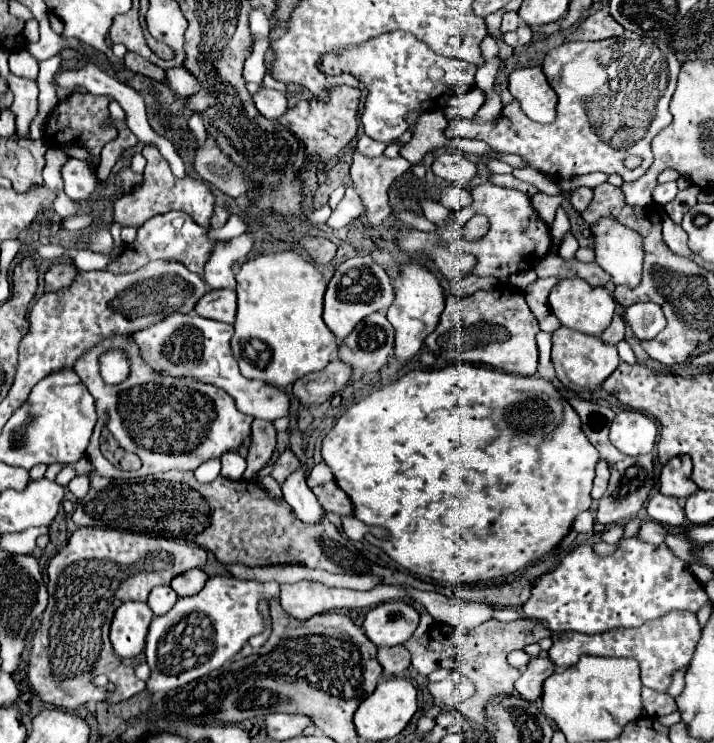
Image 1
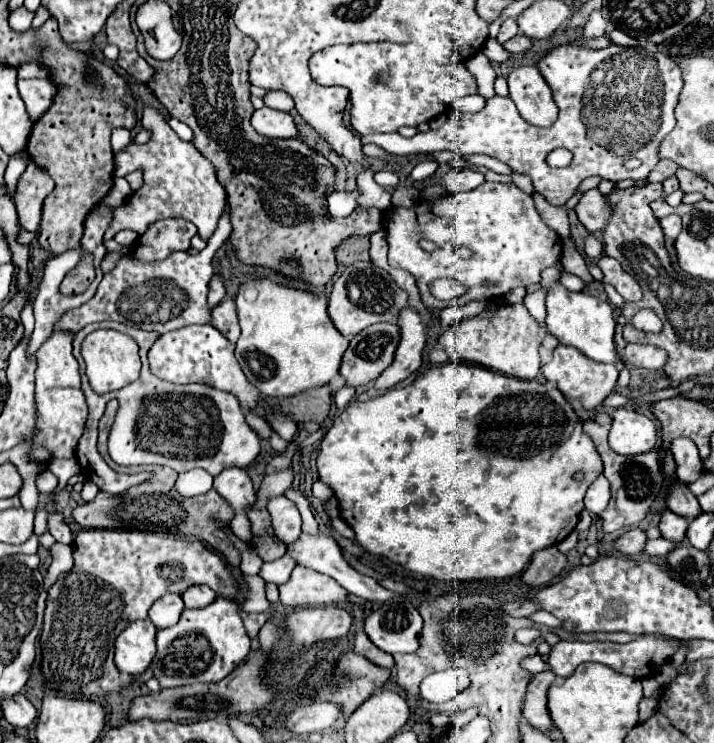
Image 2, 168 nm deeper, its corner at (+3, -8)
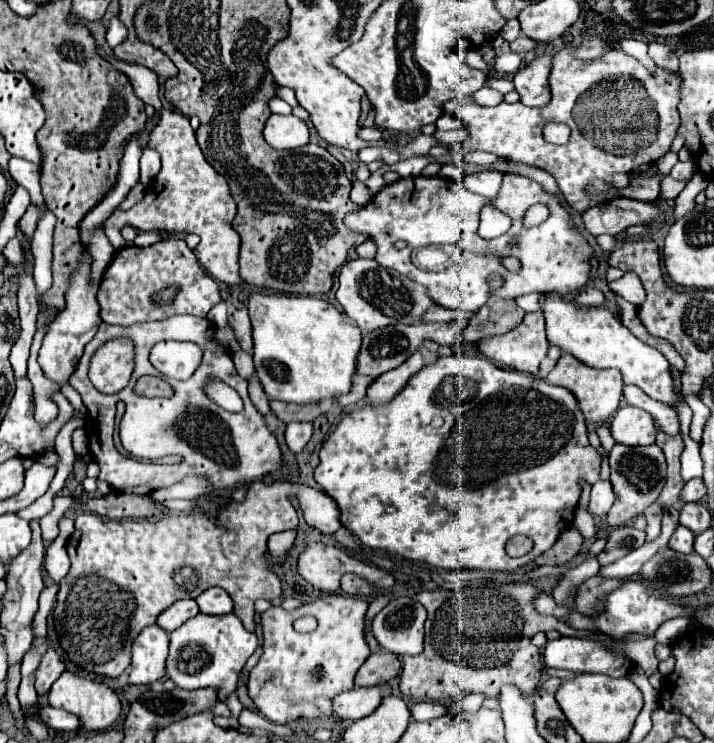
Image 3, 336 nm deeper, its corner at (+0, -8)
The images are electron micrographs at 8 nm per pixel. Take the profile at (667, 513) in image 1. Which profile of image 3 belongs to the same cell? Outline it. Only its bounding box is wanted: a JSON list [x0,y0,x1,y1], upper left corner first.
[668,526,694,554]

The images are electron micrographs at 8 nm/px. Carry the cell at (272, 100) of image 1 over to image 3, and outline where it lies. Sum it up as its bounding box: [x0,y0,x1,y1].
[264,114,308,150]

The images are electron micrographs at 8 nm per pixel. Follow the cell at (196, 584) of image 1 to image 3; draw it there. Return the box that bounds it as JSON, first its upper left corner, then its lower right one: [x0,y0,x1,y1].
[198,588,232,614]

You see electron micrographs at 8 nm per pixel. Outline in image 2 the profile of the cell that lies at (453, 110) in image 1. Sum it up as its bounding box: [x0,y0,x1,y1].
[457,94,487,112]

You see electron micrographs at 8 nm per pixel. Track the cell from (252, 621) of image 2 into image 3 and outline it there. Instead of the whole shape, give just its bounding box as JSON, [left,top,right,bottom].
[54,480,298,678]

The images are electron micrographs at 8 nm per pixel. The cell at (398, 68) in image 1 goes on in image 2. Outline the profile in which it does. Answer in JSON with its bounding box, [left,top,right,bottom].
[309,42,477,136]

